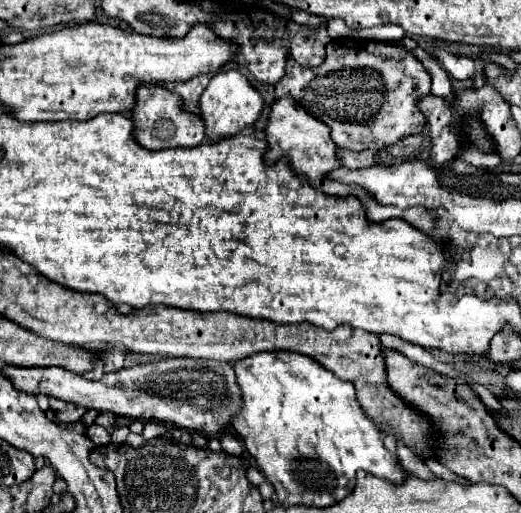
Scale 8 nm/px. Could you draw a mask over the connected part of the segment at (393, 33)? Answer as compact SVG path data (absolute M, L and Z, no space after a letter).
M383 25L383 27L373 27L373 29L361 29L359 37L385 41L385 43L399 43L401 39L405 39L405 31L399 29L399 25Z

